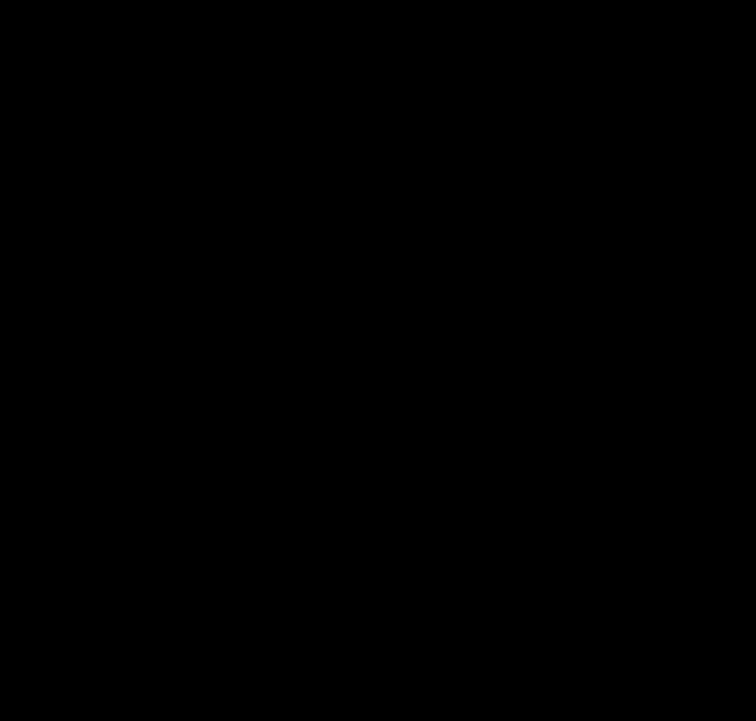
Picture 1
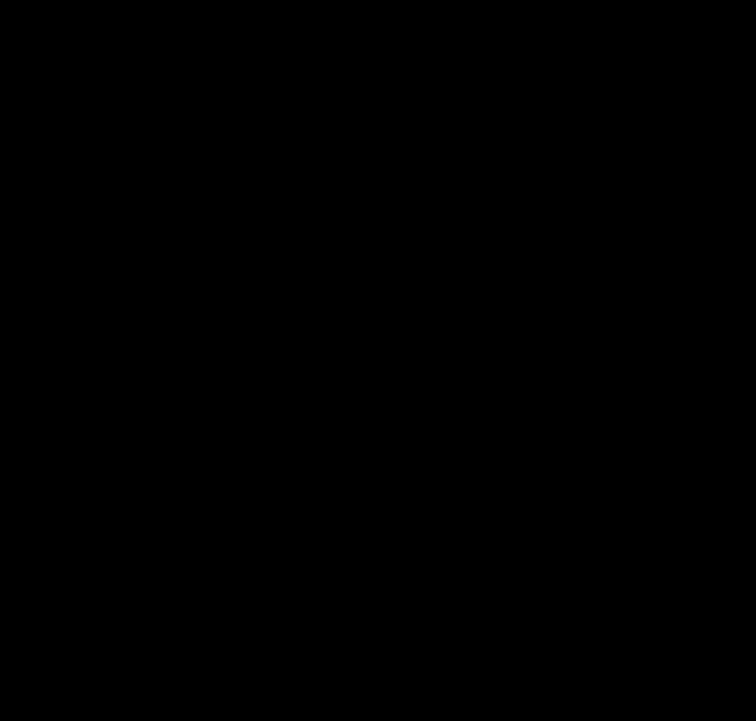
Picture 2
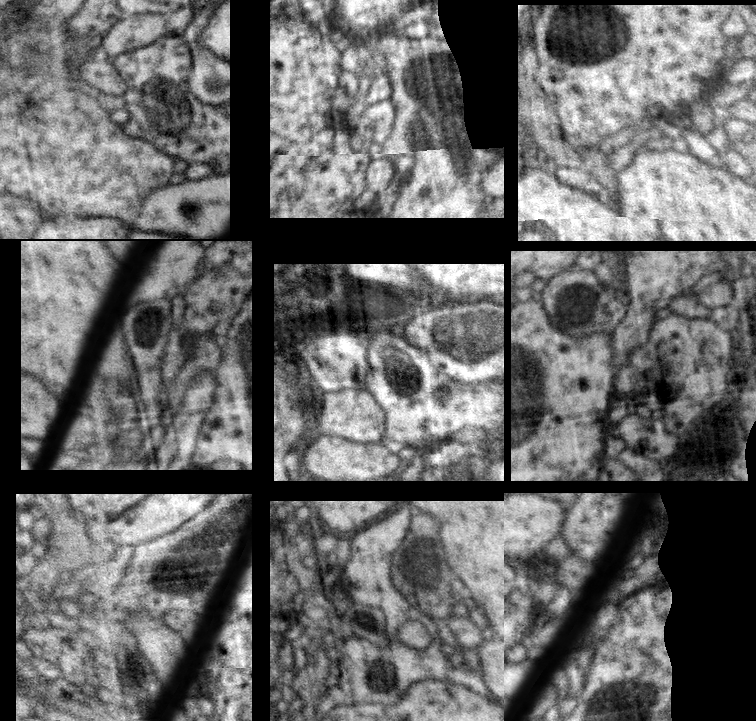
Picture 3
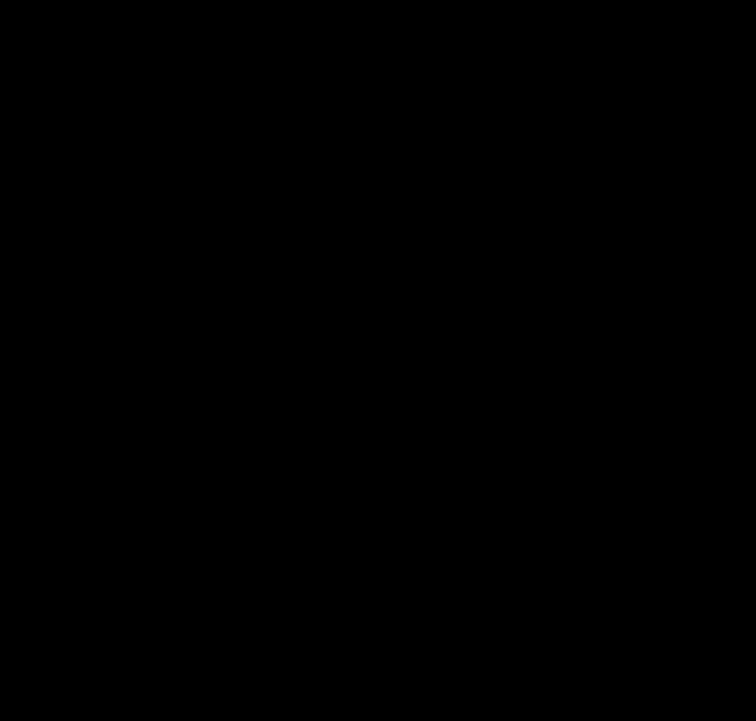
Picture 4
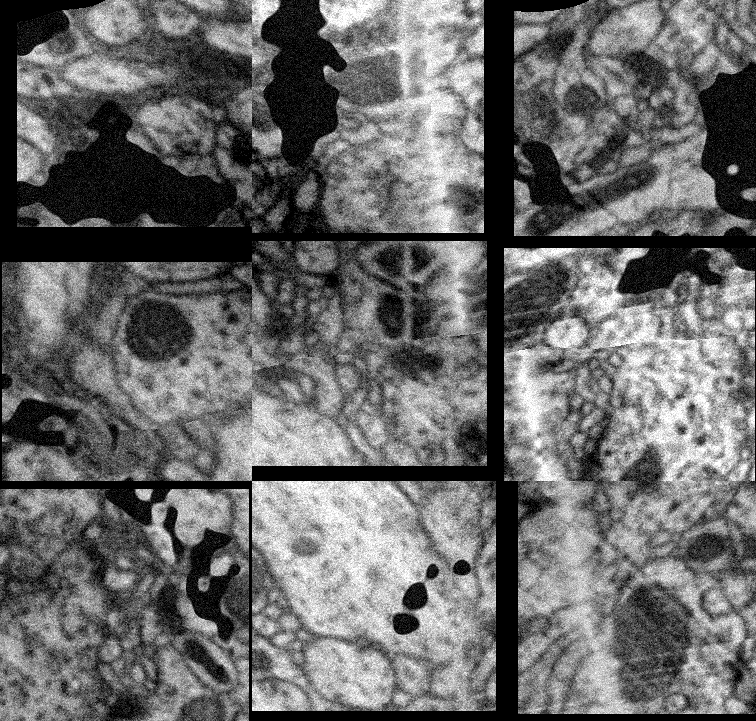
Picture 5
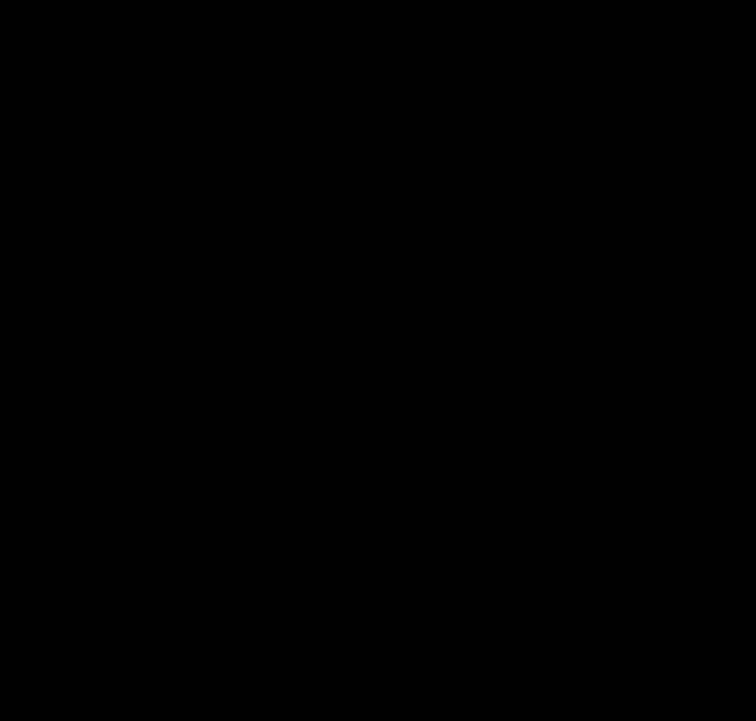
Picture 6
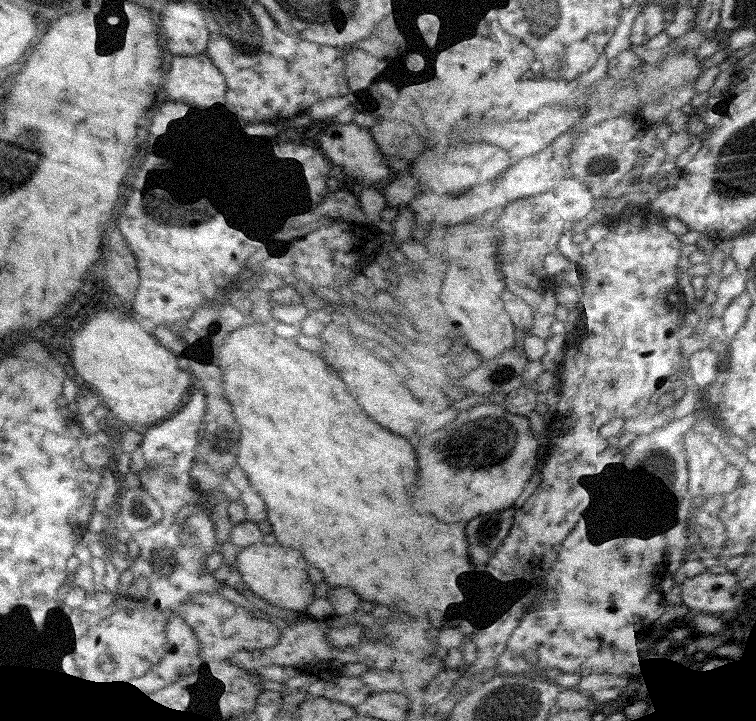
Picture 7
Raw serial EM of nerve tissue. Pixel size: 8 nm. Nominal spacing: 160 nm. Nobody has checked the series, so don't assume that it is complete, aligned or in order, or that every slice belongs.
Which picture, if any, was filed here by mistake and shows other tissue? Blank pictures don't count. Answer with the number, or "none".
none

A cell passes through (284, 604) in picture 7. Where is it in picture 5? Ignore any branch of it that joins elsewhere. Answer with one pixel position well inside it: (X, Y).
(363, 678)

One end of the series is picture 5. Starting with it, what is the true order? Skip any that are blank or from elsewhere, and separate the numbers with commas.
5, 3, 7

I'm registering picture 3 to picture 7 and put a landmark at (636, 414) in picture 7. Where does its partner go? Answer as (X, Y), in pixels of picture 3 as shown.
(558, 259)

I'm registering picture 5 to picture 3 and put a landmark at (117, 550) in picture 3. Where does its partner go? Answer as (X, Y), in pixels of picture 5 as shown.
(420, 316)

